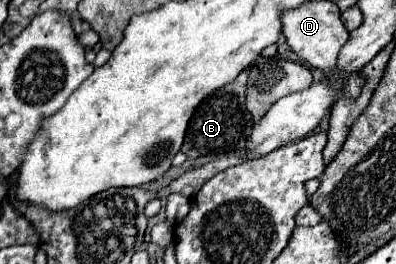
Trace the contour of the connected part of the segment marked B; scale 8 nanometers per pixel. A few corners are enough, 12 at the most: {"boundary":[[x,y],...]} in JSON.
{"boundary":[[248,72],[194,110],[188,158],[238,152],[254,126],[244,98]]}

